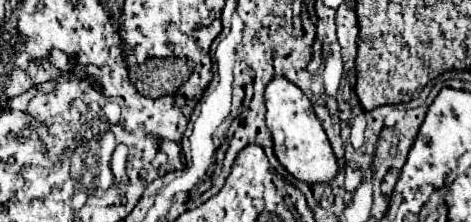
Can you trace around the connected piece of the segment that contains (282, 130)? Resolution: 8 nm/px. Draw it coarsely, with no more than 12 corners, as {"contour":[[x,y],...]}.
{"contour":[[278,76],[264,92],[278,162],[330,182],[338,158],[306,94]]}

